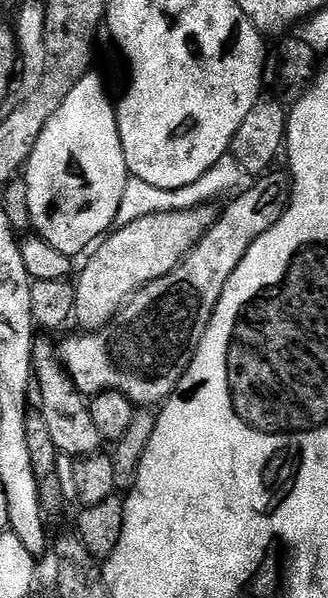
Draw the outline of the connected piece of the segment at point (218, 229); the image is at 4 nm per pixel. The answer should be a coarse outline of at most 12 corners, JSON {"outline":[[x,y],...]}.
{"outline":[[237,192],[176,269],[59,342],[80,393],[168,400],[230,275],[284,212]]}

